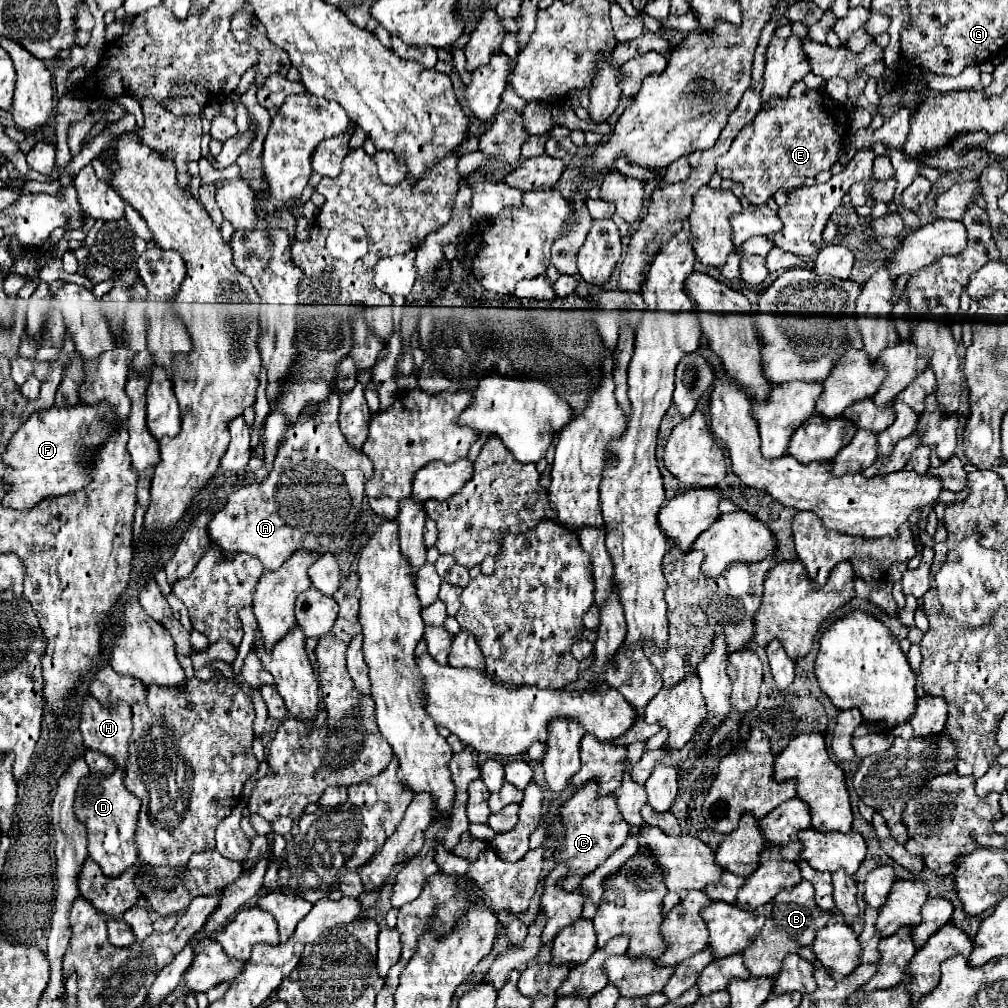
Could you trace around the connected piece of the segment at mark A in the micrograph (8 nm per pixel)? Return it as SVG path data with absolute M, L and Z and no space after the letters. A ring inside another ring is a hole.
M332 388L316 414L302 412L298 422L288 426L274 470L264 480L230 494L226 506L212 516L210 542L222 548L224 558L250 554L262 562L264 570L278 570L298 548L336 554L354 540L354 520L360 514L364 482L372 476L372 462L346 442L338 426L338 408L340 396Z

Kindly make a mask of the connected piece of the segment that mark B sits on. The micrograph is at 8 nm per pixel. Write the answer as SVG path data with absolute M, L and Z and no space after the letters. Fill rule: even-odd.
M802 880L800 884L796 884L792 890L780 890L780 894L776 894L776 898L760 908L754 910L754 914L762 914L766 918L760 934L754 936L754 940L750 942L750 946L742 952L744 956L744 964L750 970L750 976L754 978L774 978L780 972L782 960L786 954L790 952L798 952L798 948L802 946L812 946L814 938L816 938L816 930L824 928L830 912L822 912L816 902L814 902L814 890L810 886L810 882Z

